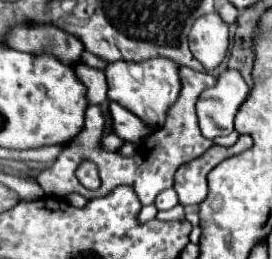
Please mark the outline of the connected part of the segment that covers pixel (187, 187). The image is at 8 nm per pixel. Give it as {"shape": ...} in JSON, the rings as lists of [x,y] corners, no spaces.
{"shape":[[[240,136],[238,142],[230,148],[212,146],[212,148],[208,148],[208,152],[204,152],[204,156],[198,156],[196,160],[190,160],[188,164],[182,164],[175,173],[173,186],[178,199],[180,199],[180,204],[188,206],[188,204],[202,202],[208,194],[206,174],[216,164],[220,164],[222,160],[230,158],[232,154],[240,154],[250,146],[252,146],[252,138],[250,136]]]}

